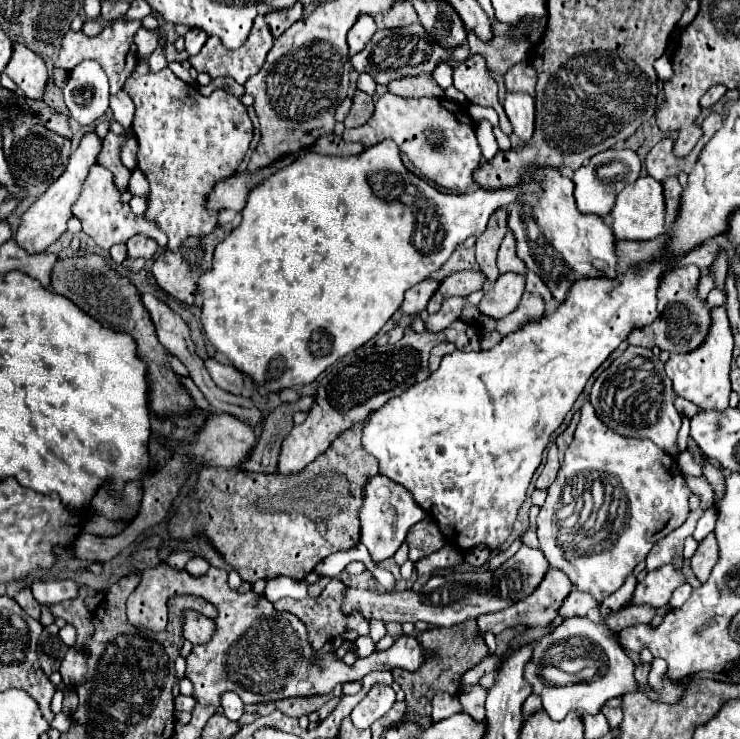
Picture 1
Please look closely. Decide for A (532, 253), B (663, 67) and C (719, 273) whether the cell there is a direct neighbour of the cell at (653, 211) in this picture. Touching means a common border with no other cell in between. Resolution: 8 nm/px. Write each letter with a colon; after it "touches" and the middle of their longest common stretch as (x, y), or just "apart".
A: touches (612, 230)
B: apart
C: apart

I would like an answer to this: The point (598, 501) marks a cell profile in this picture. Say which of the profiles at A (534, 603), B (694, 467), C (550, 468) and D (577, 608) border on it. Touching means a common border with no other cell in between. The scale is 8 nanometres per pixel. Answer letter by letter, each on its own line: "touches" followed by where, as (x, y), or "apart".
A: touches (566, 574)
B: touches (679, 467)
C: touches (555, 477)
D: touches (588, 593)

